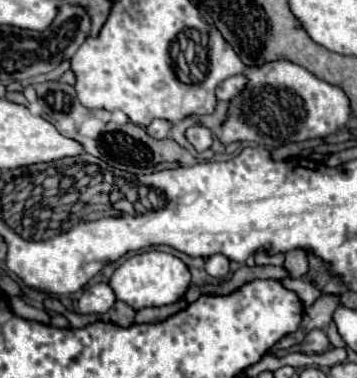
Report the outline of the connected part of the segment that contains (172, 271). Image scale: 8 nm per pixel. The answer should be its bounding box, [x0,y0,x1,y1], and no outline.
[110,250,190,310]

